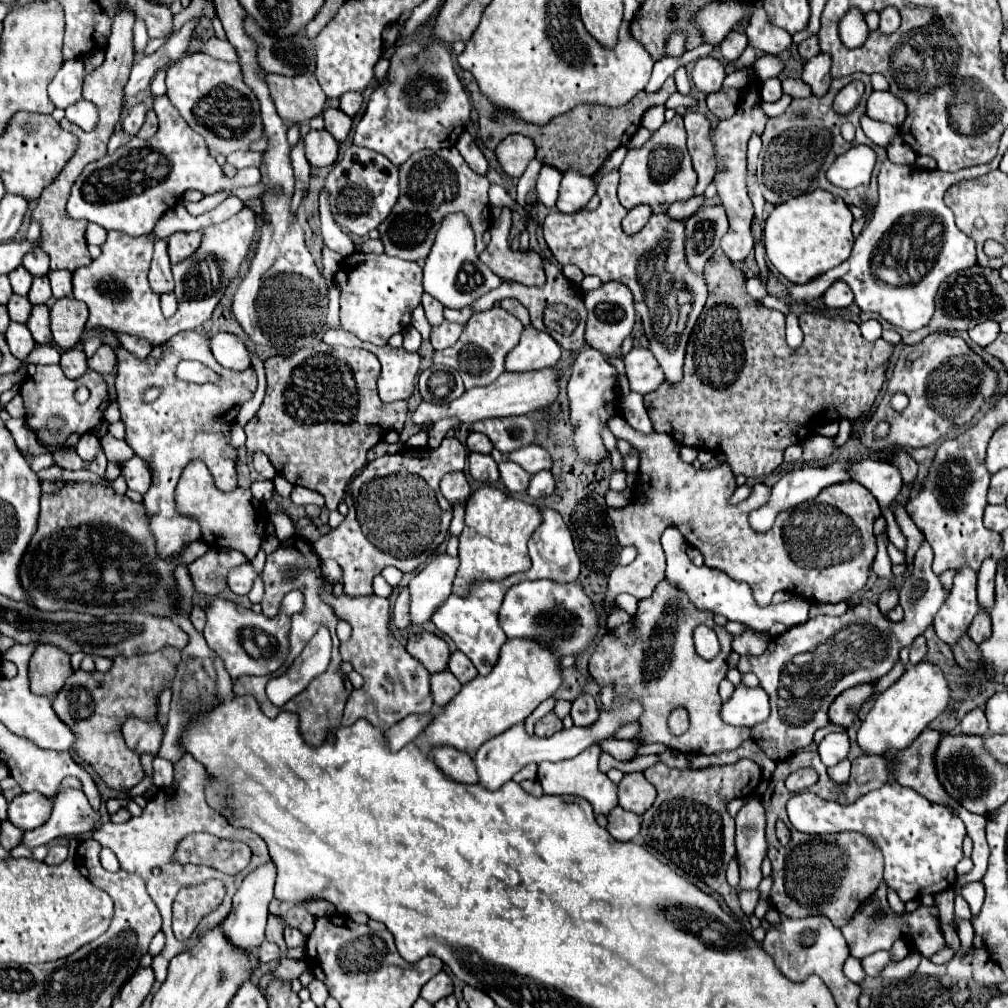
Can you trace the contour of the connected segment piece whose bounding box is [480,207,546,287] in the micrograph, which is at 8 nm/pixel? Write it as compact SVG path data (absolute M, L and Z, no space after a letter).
M502 207L500 217L490 225L490 245L480 253L480 261L486 263L486 267L490 267L490 271L494 271L500 279L512 279L530 287L546 283L544 263L538 253L528 250L522 254L508 247L510 225L512 209Z

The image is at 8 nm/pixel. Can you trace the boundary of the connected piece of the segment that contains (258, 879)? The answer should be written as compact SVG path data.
M272 861L264 863L262 867L256 867L250 875L246 875L246 879L242 881L240 889L234 895L232 911L230 911L230 915L222 923L222 929L226 931L230 941L236 947L244 949L244 951L254 951L264 941L268 905L274 899L274 879L276 879L276 871L274 871L274 863Z

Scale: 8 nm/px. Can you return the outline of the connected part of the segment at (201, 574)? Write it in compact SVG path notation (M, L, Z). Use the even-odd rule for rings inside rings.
M210 549L206 555L196 559L188 569L198 593L218 595L224 589L224 579L232 567L248 563L248 559L238 551L218 551Z

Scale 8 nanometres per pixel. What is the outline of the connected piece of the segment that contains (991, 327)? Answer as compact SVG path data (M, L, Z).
M984 321L984 323L980 323L978 327L972 327L970 331L968 331L968 335L970 335L970 339L972 341L976 341L978 345L990 345L996 337L998 337L998 333L1000 333L1000 325L998 323L994 323L994 321Z

